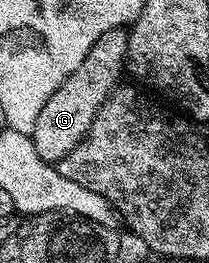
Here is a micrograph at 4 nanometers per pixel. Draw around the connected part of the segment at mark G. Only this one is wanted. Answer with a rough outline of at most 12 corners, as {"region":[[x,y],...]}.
{"region":[[128,29],[103,32],[31,137],[60,164],[122,81]]}

